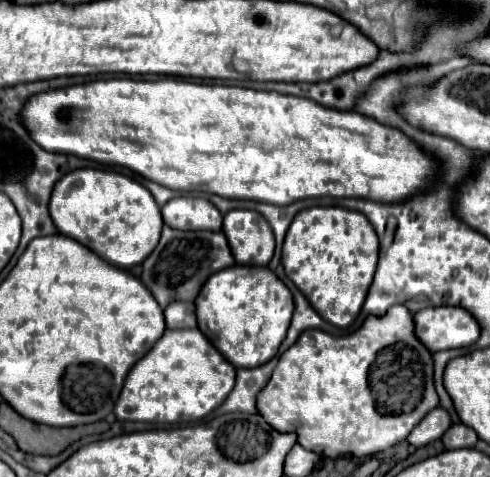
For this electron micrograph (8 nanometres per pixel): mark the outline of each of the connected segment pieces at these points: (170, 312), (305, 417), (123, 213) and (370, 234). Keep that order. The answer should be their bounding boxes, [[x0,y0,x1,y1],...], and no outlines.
[[165,302,195,328],[257,306,439,458],[49,168,163,268],[281,208,377,328]]

